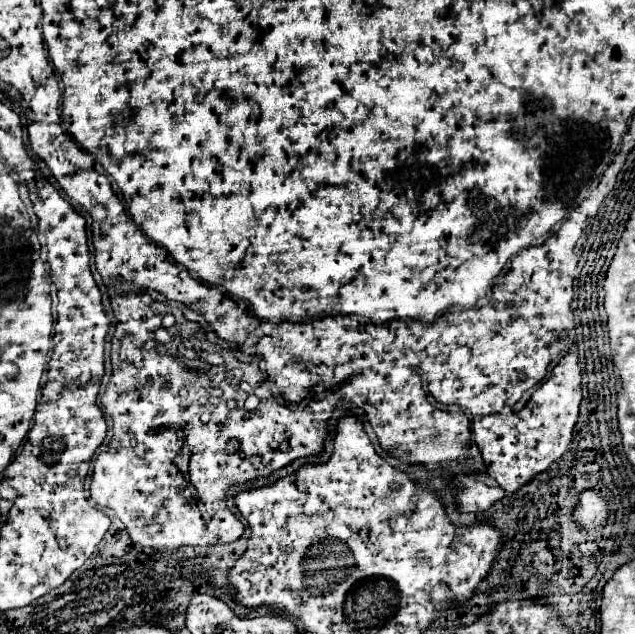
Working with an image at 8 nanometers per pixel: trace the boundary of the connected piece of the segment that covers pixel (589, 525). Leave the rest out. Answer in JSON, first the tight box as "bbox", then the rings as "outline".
{"bbox":[575,488,609,531],"outline":[[[589,488],[581,494],[575,510],[575,522],[583,529],[592,531],[603,527],[605,518],[609,516],[609,506],[605,500],[599,496],[599,490]]]}

